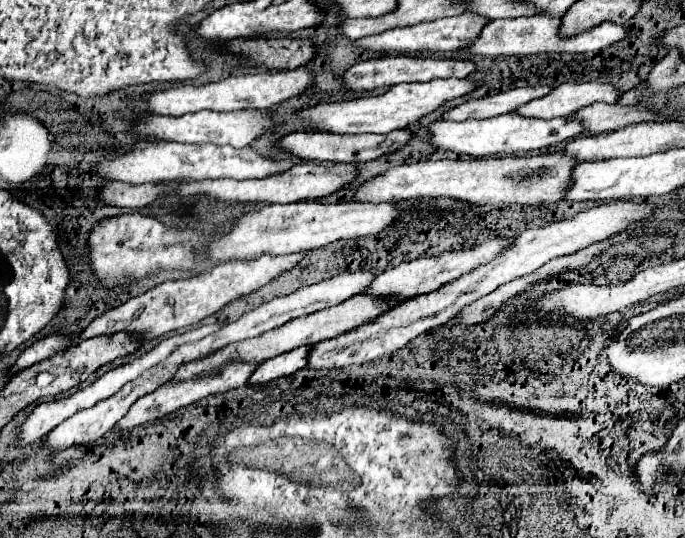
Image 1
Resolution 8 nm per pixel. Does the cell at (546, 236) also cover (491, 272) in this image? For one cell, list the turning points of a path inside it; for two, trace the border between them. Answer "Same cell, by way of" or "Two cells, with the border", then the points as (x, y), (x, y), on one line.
Same cell, by way of (492, 273)

